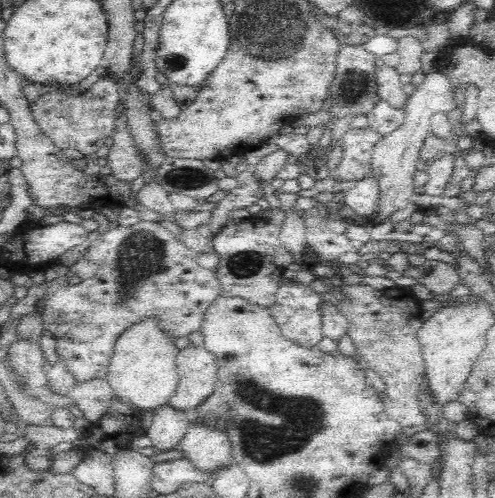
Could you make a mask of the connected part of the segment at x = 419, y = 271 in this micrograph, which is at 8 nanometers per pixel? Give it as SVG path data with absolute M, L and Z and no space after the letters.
M426 260L422 266L406 270L406 275L419 280L419 284L435 296L449 295L460 284L460 277L452 265L435 260Z

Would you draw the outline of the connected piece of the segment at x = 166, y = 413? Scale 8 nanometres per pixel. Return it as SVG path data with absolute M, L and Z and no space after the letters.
M169 403L156 410L145 432L151 438L152 447L160 452L170 452L184 440L192 421L191 413L172 408Z

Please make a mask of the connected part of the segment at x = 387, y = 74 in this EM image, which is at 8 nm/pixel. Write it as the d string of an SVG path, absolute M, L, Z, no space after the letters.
M376 58L376 79L378 82L378 95L390 107L405 112L409 97L404 93L404 84L395 69L384 64Z

